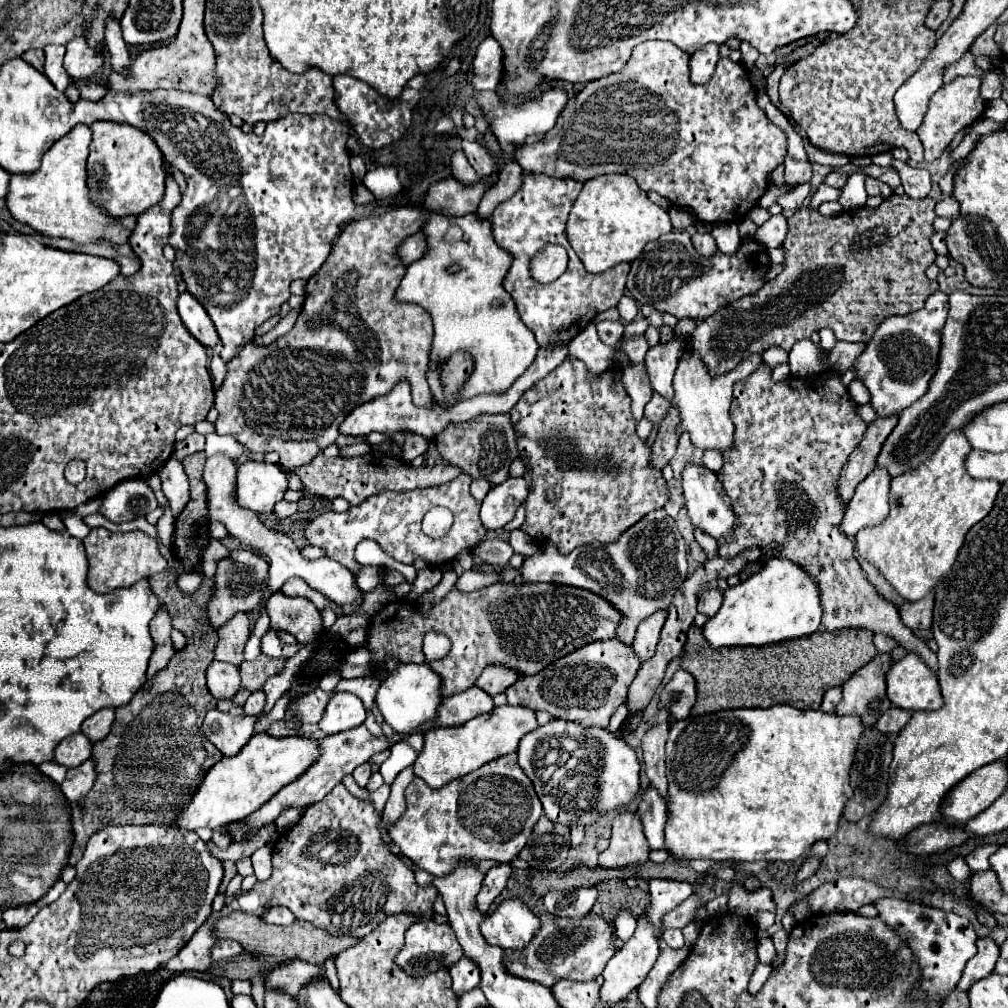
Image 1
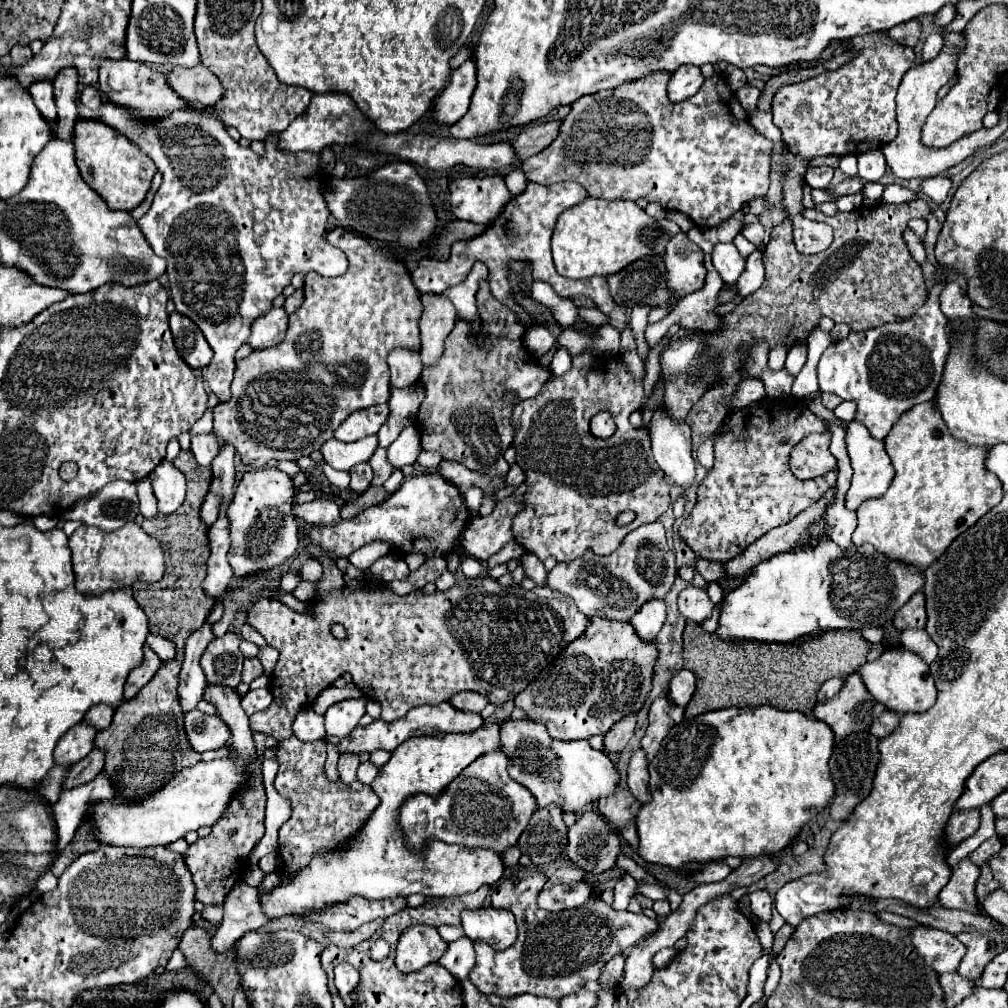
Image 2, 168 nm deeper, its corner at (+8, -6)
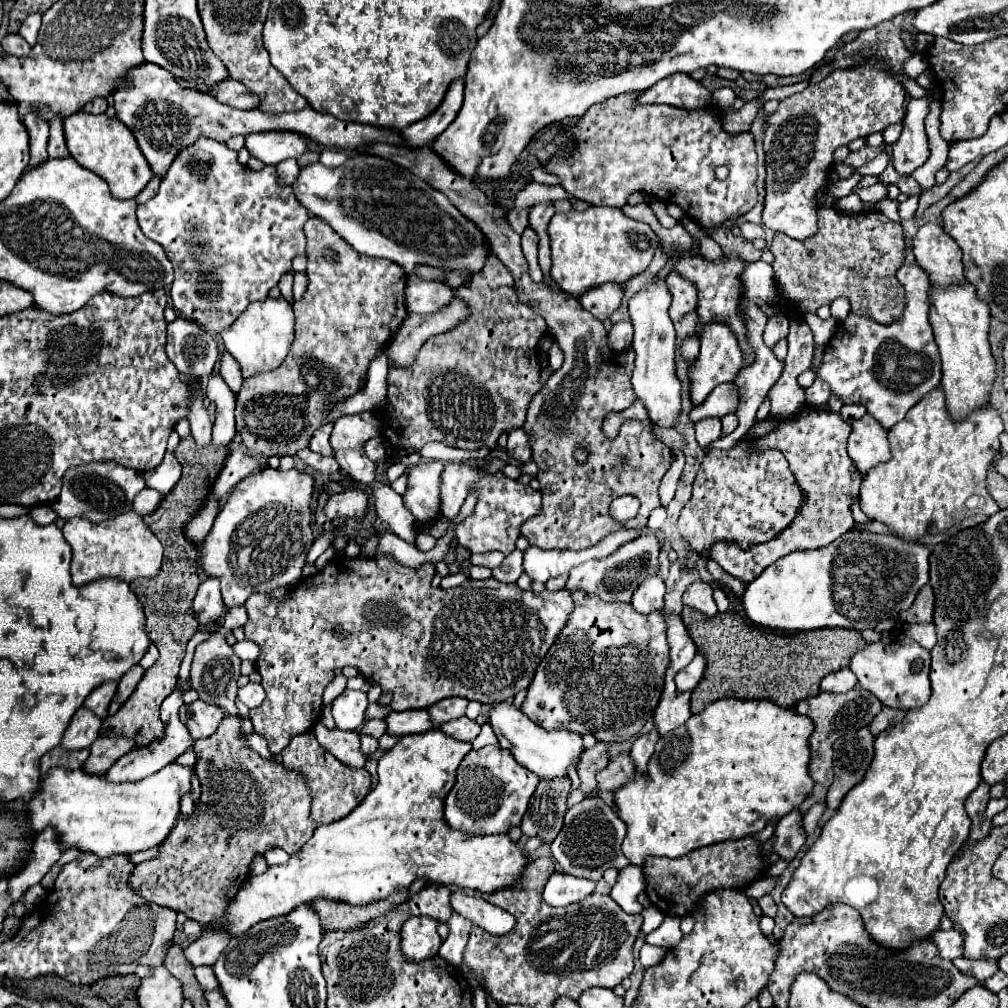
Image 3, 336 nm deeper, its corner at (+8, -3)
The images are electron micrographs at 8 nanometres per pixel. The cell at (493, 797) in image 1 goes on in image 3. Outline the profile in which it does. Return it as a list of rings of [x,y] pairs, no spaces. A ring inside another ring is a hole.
[[[489,745],[483,749],[473,749],[457,769],[457,783],[445,799],[445,821],[453,829],[461,829],[465,833],[507,833],[509,827],[517,827],[527,811],[529,799],[539,783],[535,773],[521,767],[511,753],[503,751],[499,745]]]

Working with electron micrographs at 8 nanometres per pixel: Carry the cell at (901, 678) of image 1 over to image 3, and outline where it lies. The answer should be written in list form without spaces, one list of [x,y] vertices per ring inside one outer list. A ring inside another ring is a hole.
[[[881,633],[879,641],[867,643],[861,651],[851,655],[849,669],[857,675],[859,685],[871,691],[885,707],[907,711],[925,705],[931,697],[929,663],[929,651],[923,649],[917,641],[909,639],[905,633]]]

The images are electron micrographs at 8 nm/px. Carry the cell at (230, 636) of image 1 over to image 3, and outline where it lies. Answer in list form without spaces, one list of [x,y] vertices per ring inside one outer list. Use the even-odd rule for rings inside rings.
[[[215,631],[195,649],[195,657],[191,663],[191,687],[199,693],[199,699],[203,699],[205,703],[219,705],[227,715],[237,715],[239,711],[235,707],[235,697],[237,697],[239,667],[241,659],[227,645],[225,637],[219,631]]]

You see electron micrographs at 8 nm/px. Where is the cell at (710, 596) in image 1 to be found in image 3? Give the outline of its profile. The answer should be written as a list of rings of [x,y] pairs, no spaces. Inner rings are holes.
[[[701,579],[693,581],[687,587],[687,591],[683,595],[683,605],[689,605],[689,607],[693,607],[709,617],[713,617],[717,613],[717,605],[713,601],[713,589],[709,583],[705,583]]]

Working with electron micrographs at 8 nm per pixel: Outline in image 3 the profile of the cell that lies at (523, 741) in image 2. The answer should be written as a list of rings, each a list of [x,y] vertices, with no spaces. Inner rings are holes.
[[[511,701],[495,703],[489,709],[489,725],[493,727],[497,741],[503,749],[507,749],[519,765],[533,771],[539,779],[553,779],[563,777],[567,773],[569,763],[579,763],[583,755],[583,741],[577,733],[567,733],[567,729],[553,729],[545,731],[543,727],[535,725],[521,709],[517,709]]]

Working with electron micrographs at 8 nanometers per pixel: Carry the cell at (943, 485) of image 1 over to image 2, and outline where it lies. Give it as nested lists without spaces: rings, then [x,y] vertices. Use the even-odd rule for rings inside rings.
[[[931,402],[911,408],[911,412],[905,412],[899,418],[895,428],[885,438],[885,450],[895,466],[895,478],[881,498],[867,500],[857,510],[859,522],[857,530],[853,532],[853,544],[873,544],[877,552],[923,572],[949,548],[949,544],[961,532],[971,528],[981,516],[985,516],[995,504],[1001,502],[1003,488],[999,484],[999,478],[985,470],[983,460],[987,448],[967,446],[965,442],[955,440]]]

